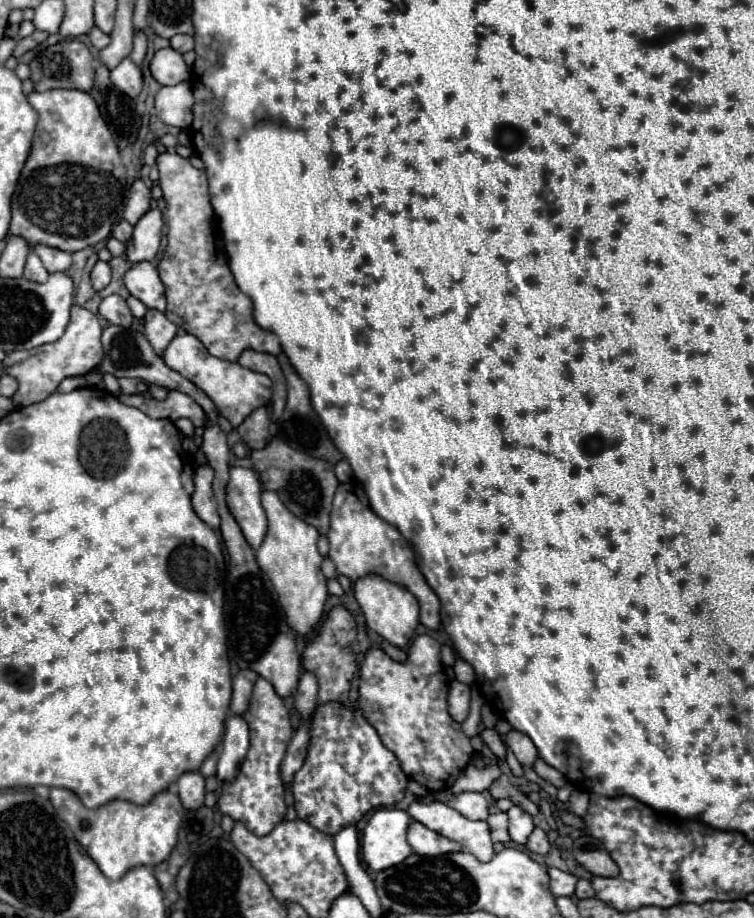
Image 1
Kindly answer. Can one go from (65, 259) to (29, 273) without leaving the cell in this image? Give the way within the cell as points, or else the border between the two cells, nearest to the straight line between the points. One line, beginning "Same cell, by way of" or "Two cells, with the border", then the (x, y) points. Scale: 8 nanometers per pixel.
Two cells, with the border (32, 249), (38, 254), (38, 257), (40, 257), (42, 263), (44, 264), (44, 267), (46, 267), (49, 273)

